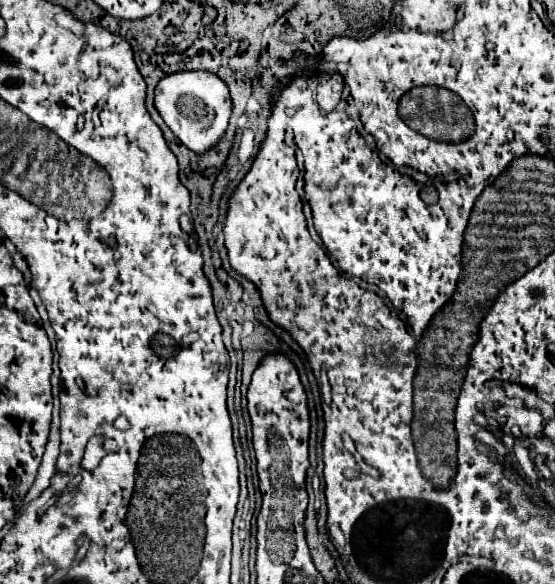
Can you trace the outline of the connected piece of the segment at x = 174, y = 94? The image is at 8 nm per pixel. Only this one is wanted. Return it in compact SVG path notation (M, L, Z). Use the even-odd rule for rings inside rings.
M178 71L162 77L154 89L154 107L172 133L194 153L204 153L220 141L228 127L232 101L226 83L208 71Z

